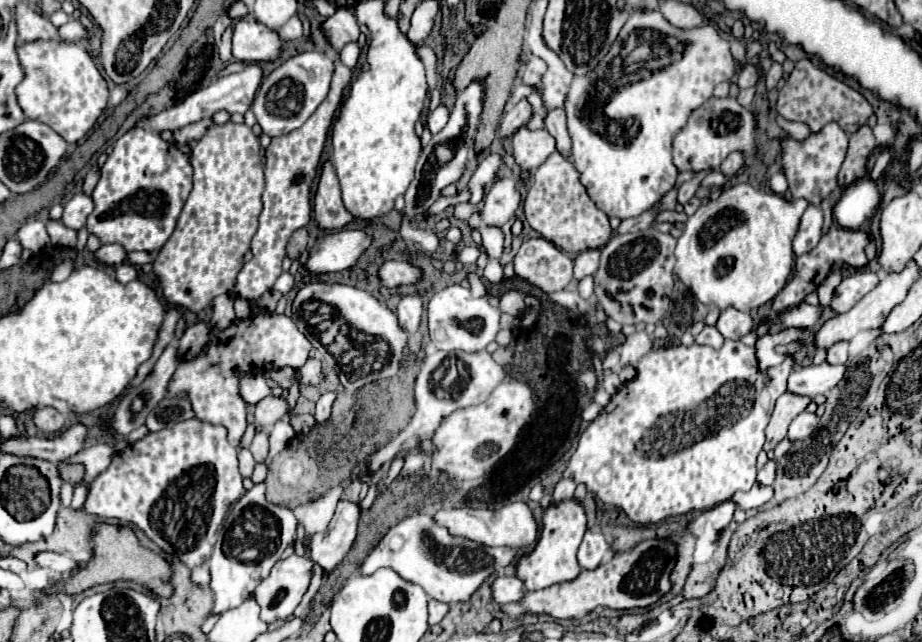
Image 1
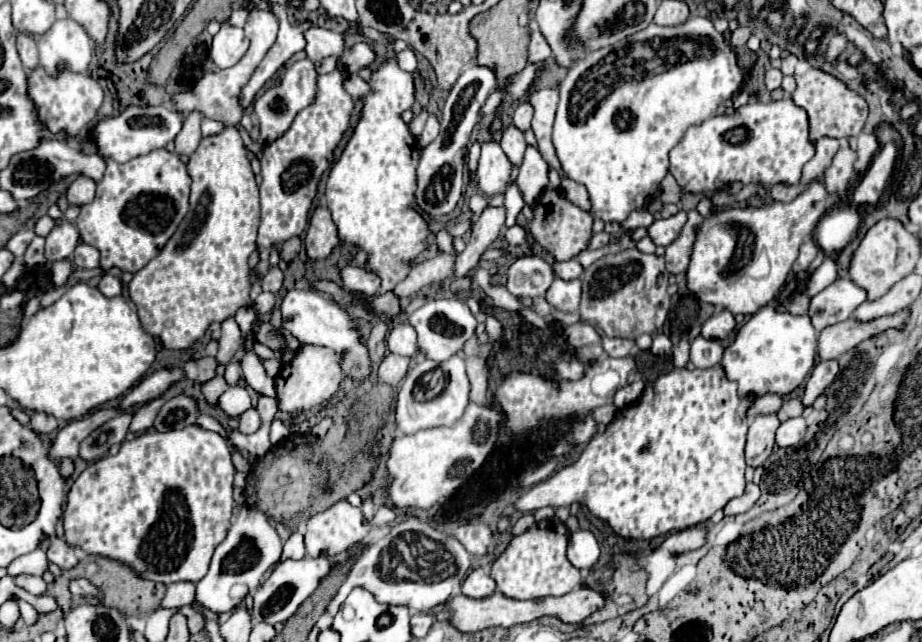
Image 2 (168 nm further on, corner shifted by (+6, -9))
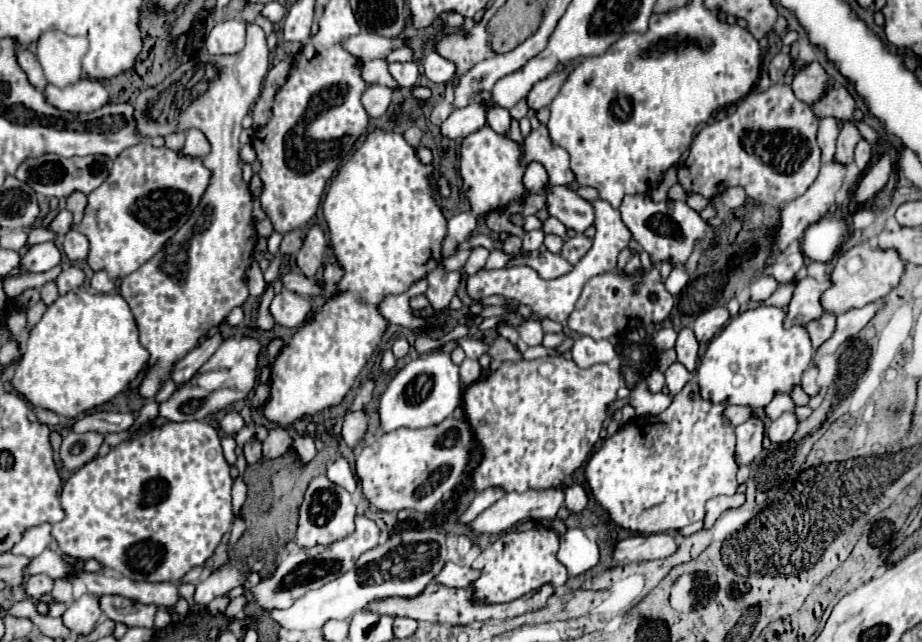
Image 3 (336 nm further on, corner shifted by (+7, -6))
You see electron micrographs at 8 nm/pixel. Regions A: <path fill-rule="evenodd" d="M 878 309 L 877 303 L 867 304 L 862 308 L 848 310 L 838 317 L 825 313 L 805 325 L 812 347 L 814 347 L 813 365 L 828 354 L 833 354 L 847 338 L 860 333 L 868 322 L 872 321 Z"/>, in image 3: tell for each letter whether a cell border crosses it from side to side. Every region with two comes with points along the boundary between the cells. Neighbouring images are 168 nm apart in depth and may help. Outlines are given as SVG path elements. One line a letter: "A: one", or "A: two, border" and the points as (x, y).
A: two, border (836, 317), (831, 336), (815, 349)

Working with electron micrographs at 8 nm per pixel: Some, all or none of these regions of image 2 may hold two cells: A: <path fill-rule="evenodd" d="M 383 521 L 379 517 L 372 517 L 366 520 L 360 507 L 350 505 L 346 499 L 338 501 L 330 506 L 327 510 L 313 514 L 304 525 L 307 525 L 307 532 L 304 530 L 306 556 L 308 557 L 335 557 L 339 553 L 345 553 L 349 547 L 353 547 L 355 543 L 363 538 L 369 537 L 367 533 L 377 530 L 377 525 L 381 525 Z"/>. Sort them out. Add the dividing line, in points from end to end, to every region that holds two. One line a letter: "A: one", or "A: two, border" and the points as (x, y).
A: one

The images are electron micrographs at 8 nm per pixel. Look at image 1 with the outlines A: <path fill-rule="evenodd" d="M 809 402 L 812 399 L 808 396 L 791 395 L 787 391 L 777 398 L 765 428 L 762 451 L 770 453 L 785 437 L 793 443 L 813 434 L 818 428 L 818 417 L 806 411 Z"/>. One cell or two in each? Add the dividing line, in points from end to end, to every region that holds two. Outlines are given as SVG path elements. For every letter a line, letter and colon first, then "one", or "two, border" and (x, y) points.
A: two, border (805, 411), (801, 411), (790, 422), (786, 433), (787, 436)

